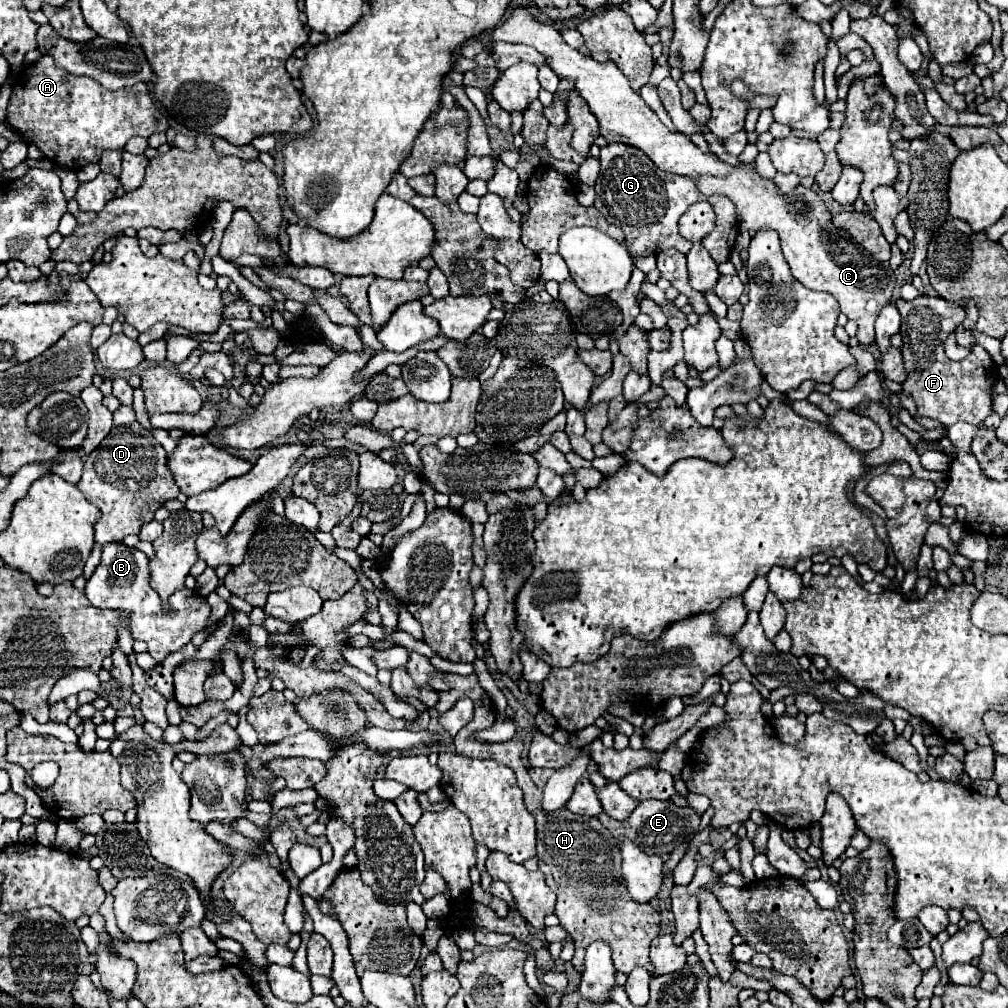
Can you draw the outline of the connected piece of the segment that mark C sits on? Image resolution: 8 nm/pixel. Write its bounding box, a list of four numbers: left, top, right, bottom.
[491,7,895,345]

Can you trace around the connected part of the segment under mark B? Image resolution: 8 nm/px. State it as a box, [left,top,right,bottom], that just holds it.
[85,543,211,661]

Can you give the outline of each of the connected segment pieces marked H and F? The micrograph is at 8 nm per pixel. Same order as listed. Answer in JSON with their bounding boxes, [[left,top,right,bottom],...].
[[405,653,661,975],[897,295,999,427]]

